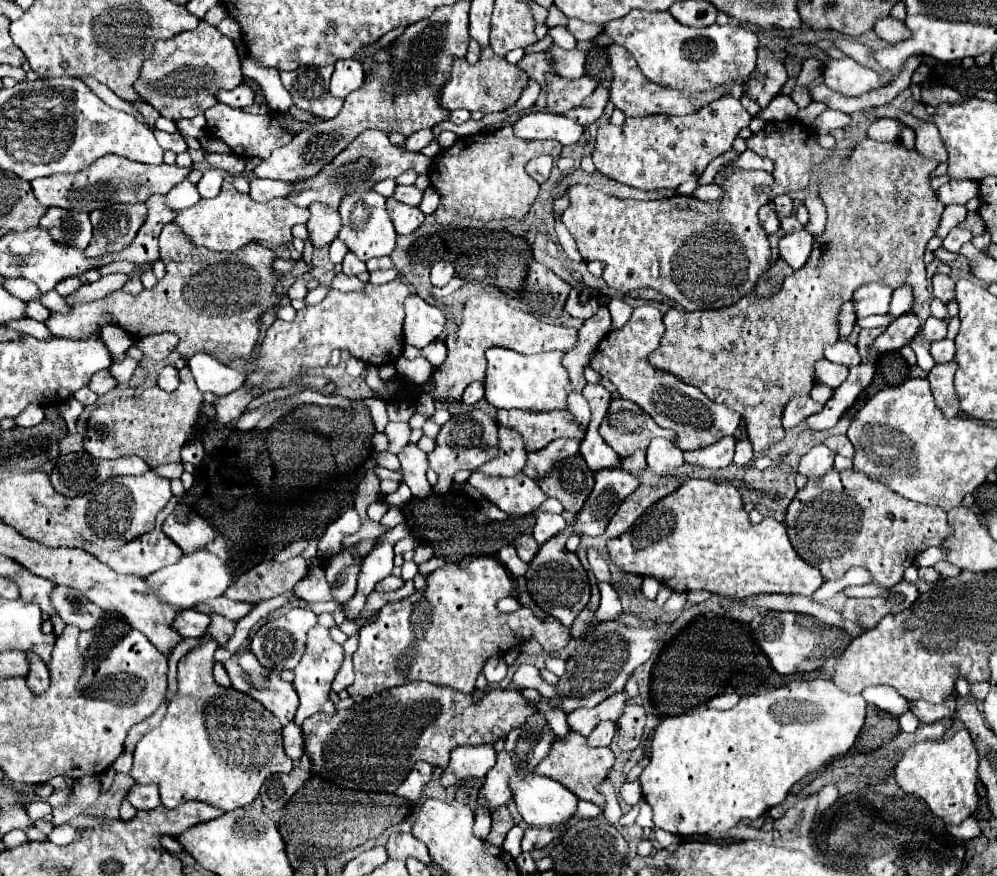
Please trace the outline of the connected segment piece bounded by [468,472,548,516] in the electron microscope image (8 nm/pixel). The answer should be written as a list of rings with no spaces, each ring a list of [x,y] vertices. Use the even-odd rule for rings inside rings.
[[[472,472],[468,484],[480,490],[500,510],[520,516],[532,514],[548,498],[540,490],[538,482],[524,474],[516,474],[512,478],[486,478],[486,474]]]

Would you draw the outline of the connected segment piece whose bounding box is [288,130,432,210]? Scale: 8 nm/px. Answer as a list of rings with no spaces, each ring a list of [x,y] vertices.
[[[364,130],[360,136],[354,138],[354,142],[340,152],[318,176],[310,178],[310,180],[302,180],[300,184],[304,186],[304,190],[300,194],[292,194],[288,196],[292,204],[308,208],[312,202],[324,202],[330,208],[338,210],[338,204],[344,196],[352,194],[352,192],[364,192],[370,190],[376,182],[384,180],[384,178],[396,178],[400,176],[404,170],[414,168],[418,174],[428,174],[432,160],[426,158],[420,152],[408,152],[402,146],[394,146],[388,140],[388,134],[380,132],[380,130]]]

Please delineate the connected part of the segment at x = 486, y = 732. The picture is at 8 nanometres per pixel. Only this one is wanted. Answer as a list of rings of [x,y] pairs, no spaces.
[[[410,682],[406,686],[388,688],[380,694],[368,696],[349,710],[338,710],[335,714],[314,714],[304,722],[302,732],[306,740],[306,752],[312,758],[314,774],[320,774],[322,778],[344,788],[394,793],[418,760],[428,760],[432,766],[446,768],[452,748],[464,744],[494,744],[498,738],[506,738],[506,734],[522,724],[532,712],[536,712],[536,708],[528,706],[526,698],[518,690],[490,690],[480,702],[472,702],[470,694],[456,692],[448,686]]]

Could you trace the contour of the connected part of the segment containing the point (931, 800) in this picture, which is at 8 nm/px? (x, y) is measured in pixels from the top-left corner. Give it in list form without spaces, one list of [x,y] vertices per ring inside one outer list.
[[[960,730],[950,740],[926,740],[916,742],[908,750],[904,750],[898,766],[896,766],[896,782],[906,794],[914,794],[930,806],[930,810],[940,816],[944,822],[960,824],[968,818],[978,806],[976,792],[976,774],[978,752],[972,742],[968,742],[968,732]]]

